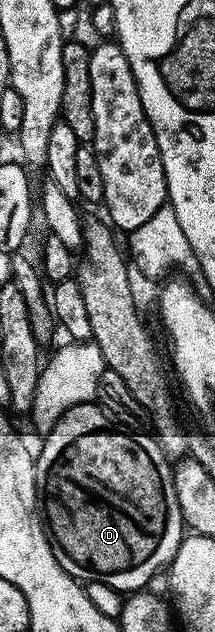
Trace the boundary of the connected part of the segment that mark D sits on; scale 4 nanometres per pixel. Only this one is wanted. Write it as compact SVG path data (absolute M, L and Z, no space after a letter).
M97 401L82 402L79 406L73 406L71 410L66 410L60 416L60 420L51 428L49 434L45 435L42 451L37 451L34 464L34 483L38 493L38 509L42 520L42 529L46 532L46 539L52 548L52 556L73 578L85 584L87 582L103 582L119 592L138 592L154 578L157 570L165 571L173 562L176 552L180 548L184 537L184 523L180 512L180 505L177 504L176 488L173 487L174 471L171 459L166 457L157 437L149 433L139 432L134 428L127 428L118 425Z

